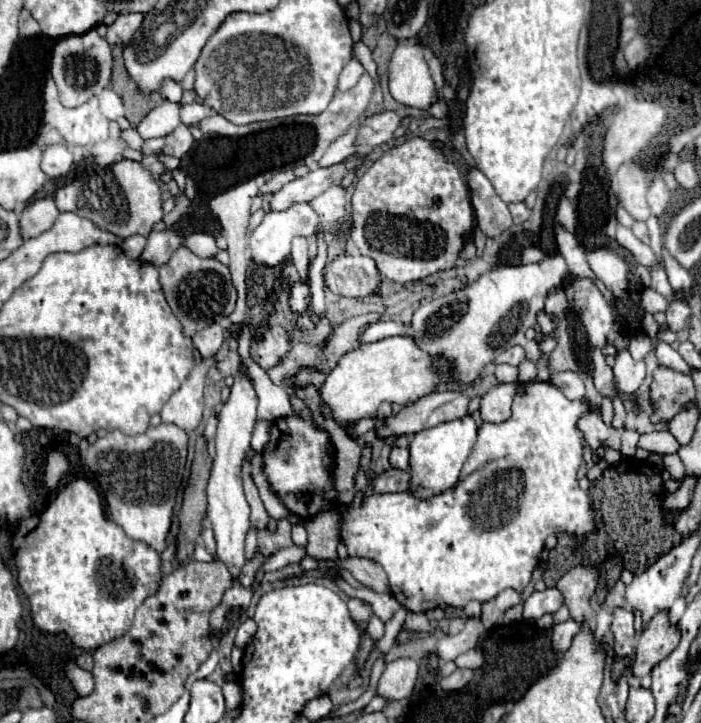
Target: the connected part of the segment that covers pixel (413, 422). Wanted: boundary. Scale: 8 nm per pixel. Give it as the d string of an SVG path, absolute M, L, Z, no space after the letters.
M433 392L411 406L405 406L397 416L387 418L379 430L383 438L391 434L415 434L441 422L457 420L469 414L469 396L463 392Z

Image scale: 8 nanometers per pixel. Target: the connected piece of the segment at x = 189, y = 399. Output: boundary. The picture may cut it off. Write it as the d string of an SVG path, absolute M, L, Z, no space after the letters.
M225 342L221 352L217 352L217 356L201 358L199 362L195 362L195 368L189 374L189 378L185 380L185 384L181 384L181 388L165 402L165 406L161 410L163 422L171 422L171 424L183 428L185 432L191 432L199 426L199 422L203 418L203 380L205 380L205 374L209 370L209 366L223 360L227 356L227 352L230 352L230 349L227 348L227 342Z

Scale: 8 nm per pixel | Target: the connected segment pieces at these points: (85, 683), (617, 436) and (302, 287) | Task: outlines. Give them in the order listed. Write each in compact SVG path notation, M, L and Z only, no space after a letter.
M72 660L65 662L65 672L67 672L67 678L73 682L73 686L75 686L75 690L77 690L79 696L93 694L95 682L93 682L93 674L91 672L79 668Z
M599 410L589 412L589 416L581 418L581 430L585 432L585 440L587 444L597 450L597 448L615 448L621 450L621 436L625 432L625 428L615 428L611 424L605 424L601 418Z
M293 284L289 290L289 304L293 312L303 312L309 306L309 284Z

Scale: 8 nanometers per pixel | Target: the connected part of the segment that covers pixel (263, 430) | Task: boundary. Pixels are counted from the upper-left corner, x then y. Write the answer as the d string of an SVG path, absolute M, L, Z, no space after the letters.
M257 420L255 424L255 430L253 430L253 440L251 440L251 448L255 452L261 452L269 440L269 424L271 422L263 422L263 420Z

